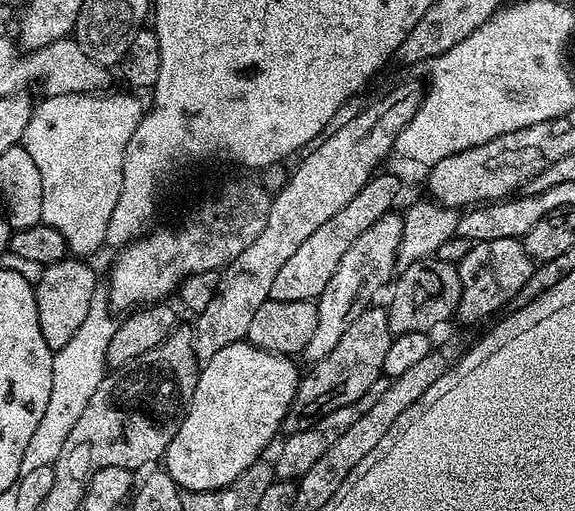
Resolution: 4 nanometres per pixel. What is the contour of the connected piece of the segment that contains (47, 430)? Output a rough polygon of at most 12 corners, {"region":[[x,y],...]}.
{"region":[[105,286],[53,352],[50,400],[19,475],[52,466],[106,375],[117,327]]}

